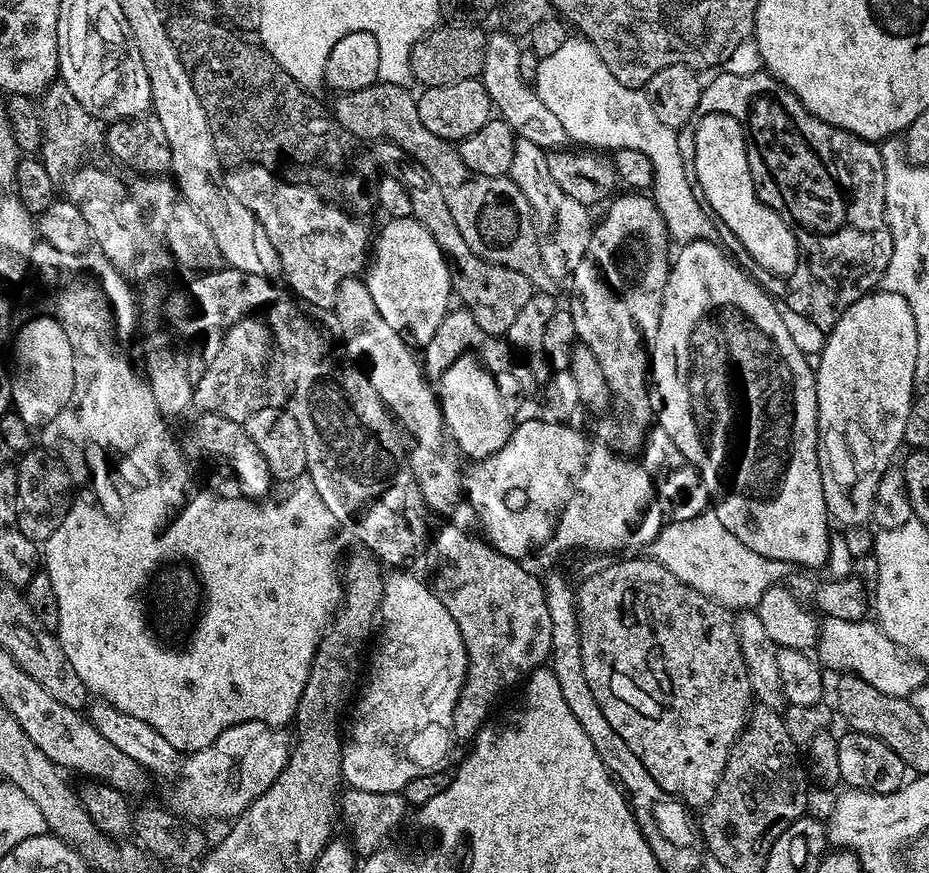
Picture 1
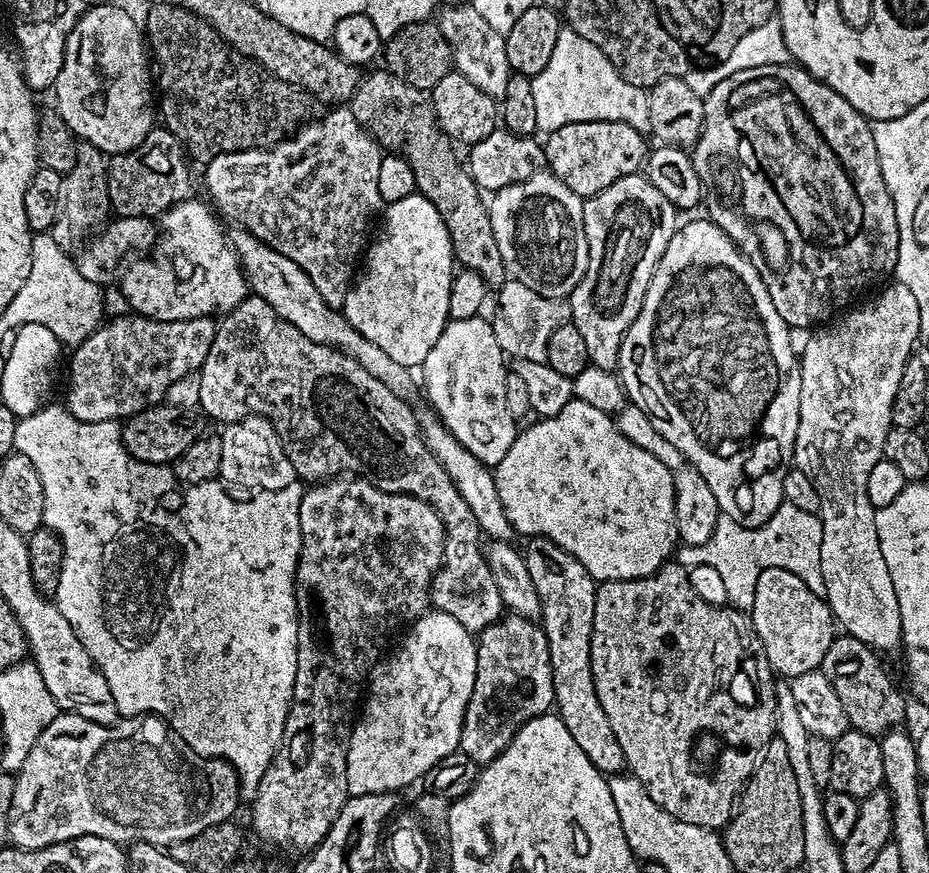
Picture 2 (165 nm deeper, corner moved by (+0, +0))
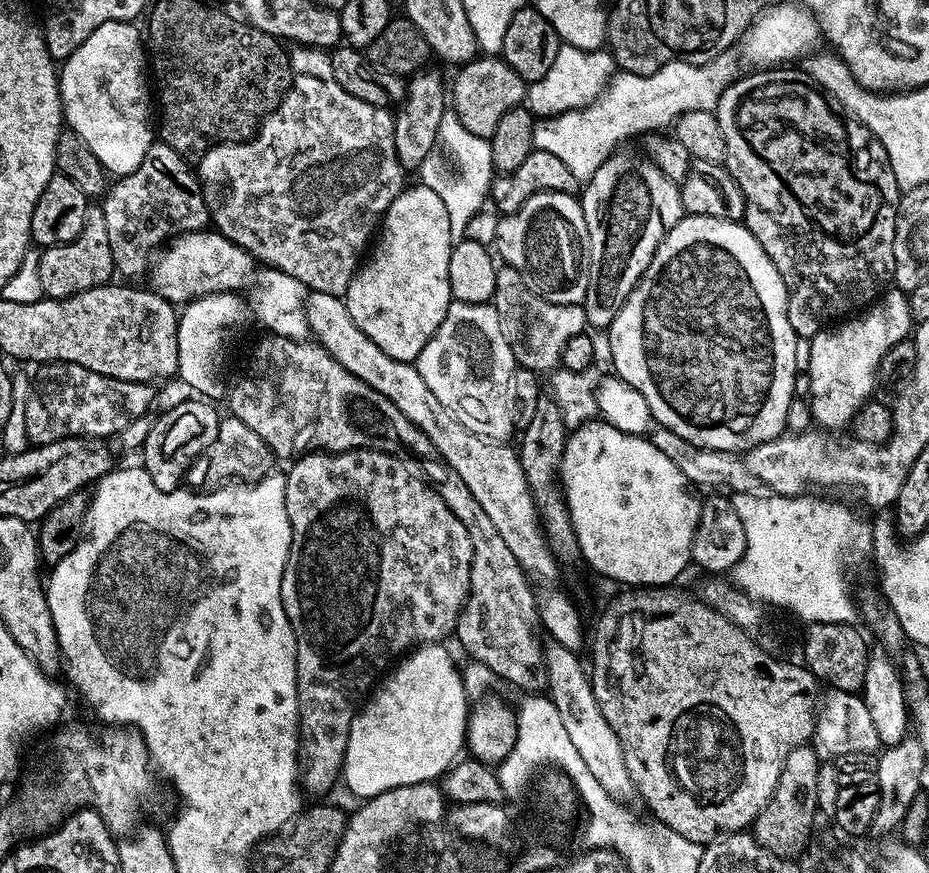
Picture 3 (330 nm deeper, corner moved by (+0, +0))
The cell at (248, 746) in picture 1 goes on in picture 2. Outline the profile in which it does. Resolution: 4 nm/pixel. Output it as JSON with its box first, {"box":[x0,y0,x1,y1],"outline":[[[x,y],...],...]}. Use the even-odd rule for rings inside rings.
{"box":[6,712,242,850],"outline":[[[60,712],[52,719],[50,726],[46,726],[46,730],[42,730],[42,734],[38,734],[34,746],[30,746],[30,754],[26,754],[26,762],[22,762],[19,772],[15,773],[12,782],[12,798],[6,804],[6,808],[8,808],[8,836],[13,840],[9,841],[20,850],[49,848],[79,836],[97,836],[103,840],[113,840],[121,846],[137,842],[171,846],[186,838],[194,838],[194,834],[198,834],[210,826],[231,821],[235,817],[232,815],[236,812],[236,804],[232,799],[238,794],[241,795],[241,792],[242,788],[237,781],[236,771],[226,761],[197,758],[189,754],[175,739],[170,738],[169,729],[159,716],[151,714],[130,716],[117,719],[114,724],[99,724],[98,722],[90,722],[73,712]]]}

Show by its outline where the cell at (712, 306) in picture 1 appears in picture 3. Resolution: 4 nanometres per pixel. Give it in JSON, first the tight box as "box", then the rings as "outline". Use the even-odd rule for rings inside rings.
{"box":[606,216,796,452],"outline":[[[681,216],[676,225],[662,238],[650,266],[642,274],[642,278],[634,286],[630,298],[618,310],[614,322],[606,330],[608,336],[608,352],[612,355],[615,375],[625,380],[634,390],[646,398],[648,407],[652,408],[655,423],[662,428],[674,430],[674,434],[694,442],[699,448],[709,448],[719,452],[748,452],[752,448],[762,446],[774,438],[785,435],[788,424],[788,411],[792,408],[792,395],[796,392],[796,331],[790,326],[788,317],[788,291],[784,285],[782,274],[778,274],[778,266],[762,250],[758,238],[750,234],[743,222],[710,218],[709,216]]]}

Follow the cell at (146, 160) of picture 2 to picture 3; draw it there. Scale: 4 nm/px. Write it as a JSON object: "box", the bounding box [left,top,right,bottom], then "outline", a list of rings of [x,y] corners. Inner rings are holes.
{"box":[102,142,210,277],"outline":[[[154,142],[142,158],[142,166],[130,174],[119,177],[116,185],[109,187],[102,197],[102,207],[106,218],[106,234],[110,234],[110,254],[114,258],[114,269],[124,276],[142,277],[149,271],[154,253],[161,246],[168,244],[173,237],[185,232],[202,231],[210,224],[208,207],[199,175],[185,157],[179,156],[169,144]]]}

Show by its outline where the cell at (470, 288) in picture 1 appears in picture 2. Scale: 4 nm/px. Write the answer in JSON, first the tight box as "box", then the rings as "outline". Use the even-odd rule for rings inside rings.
{"box":[350,70,506,286],"outline":[[[383,70],[361,79],[350,107],[354,118],[358,118],[361,126],[379,142],[381,149],[404,156],[410,162],[417,193],[434,202],[446,222],[455,263],[482,274],[489,286],[503,284],[506,269],[491,226],[489,205],[461,157],[460,160],[456,157],[452,137],[440,128],[429,93],[415,89],[392,72]]]}

